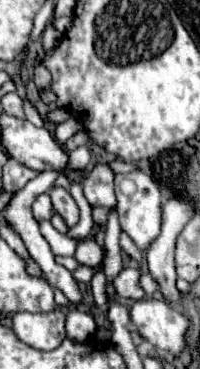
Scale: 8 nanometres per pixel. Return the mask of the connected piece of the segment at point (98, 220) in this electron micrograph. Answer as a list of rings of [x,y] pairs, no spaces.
[[[94,207],[94,209],[92,209],[94,227],[92,227],[92,231],[90,231],[90,235],[88,235],[86,239],[94,239],[94,237],[96,237],[98,229],[100,229],[102,225],[106,225],[106,221],[108,221],[108,215],[110,215],[110,213],[112,213],[112,209],[110,209],[110,207]]]

